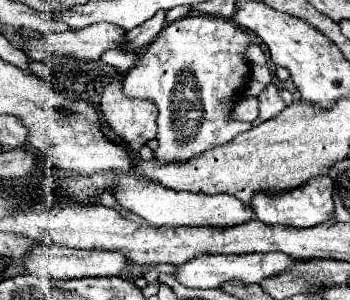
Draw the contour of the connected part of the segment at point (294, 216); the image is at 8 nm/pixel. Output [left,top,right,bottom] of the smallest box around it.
[251,176,333,228]

